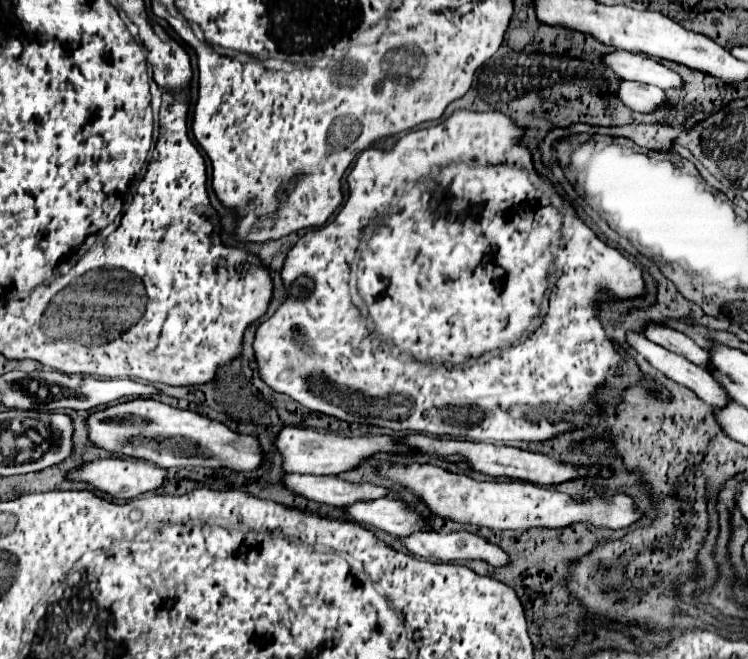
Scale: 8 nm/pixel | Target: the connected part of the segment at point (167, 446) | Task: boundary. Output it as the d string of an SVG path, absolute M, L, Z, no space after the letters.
M138 398L124 404L114 404L92 414L86 424L90 430L88 438L96 446L106 448L108 452L142 458L160 468L202 466L214 470L224 468L232 472L252 472L266 462L264 450L256 436L238 434L222 422L210 420L196 412L172 408L152 398Z

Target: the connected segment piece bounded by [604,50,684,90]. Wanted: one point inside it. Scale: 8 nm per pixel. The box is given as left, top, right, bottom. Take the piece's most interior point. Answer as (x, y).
(639, 67)

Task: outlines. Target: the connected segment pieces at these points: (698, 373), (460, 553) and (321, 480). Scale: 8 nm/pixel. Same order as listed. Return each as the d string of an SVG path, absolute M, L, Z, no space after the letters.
M628 332L626 340L654 368L664 372L674 382L694 390L698 394L698 398L704 400L706 404L710 404L712 408L722 410L722 408L726 408L732 402L732 396L704 368L698 368L696 364L690 364L688 360L682 360L682 356L674 356L672 352L666 352L666 348L646 340L646 336L642 336L638 332Z
M436 532L434 536L410 536L410 540L402 540L406 544L406 548L412 552L412 554L418 554L422 558L438 558L442 562L452 562L452 560L482 560L494 568L498 566L506 566L510 564L510 558L508 554L498 546L498 544L492 544L488 542L486 538L474 534L474 532L450 532L450 534L444 534L444 532Z
M286 474L284 484L302 494L308 500L326 502L334 506L346 506L356 502L372 502L378 498L390 496L390 488L376 484L354 484L340 480L338 476L302 476L302 474Z

